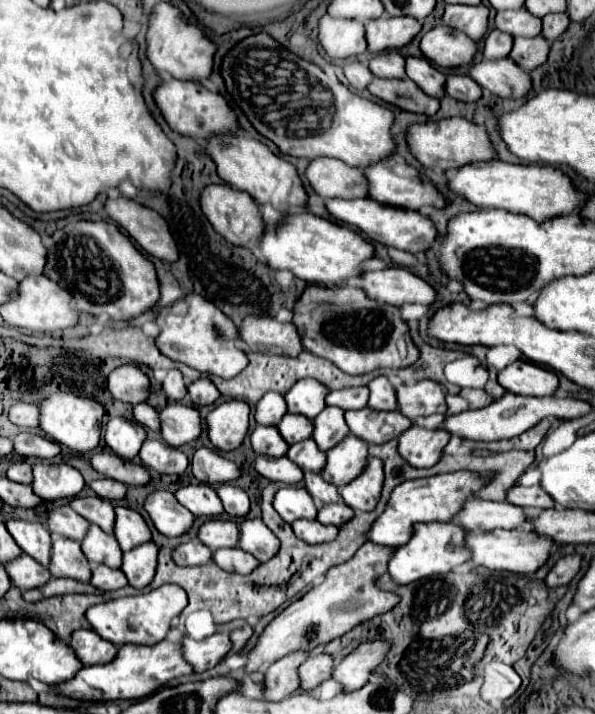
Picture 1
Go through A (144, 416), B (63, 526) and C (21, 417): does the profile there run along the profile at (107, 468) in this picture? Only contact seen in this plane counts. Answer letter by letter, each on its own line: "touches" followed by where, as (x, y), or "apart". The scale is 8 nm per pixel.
A: apart
B: apart
C: apart

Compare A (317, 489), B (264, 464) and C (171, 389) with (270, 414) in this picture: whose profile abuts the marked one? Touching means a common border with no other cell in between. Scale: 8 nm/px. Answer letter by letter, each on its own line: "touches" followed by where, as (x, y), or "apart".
A: apart
B: apart
C: apart

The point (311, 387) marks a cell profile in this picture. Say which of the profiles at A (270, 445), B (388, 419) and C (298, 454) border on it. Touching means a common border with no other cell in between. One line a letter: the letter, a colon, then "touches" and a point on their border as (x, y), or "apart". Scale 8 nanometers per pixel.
A: apart
B: apart
C: apart

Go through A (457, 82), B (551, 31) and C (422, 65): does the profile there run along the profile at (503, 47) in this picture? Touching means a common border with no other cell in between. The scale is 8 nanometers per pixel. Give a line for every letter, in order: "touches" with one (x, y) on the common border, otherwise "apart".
A: apart
B: apart
C: apart

